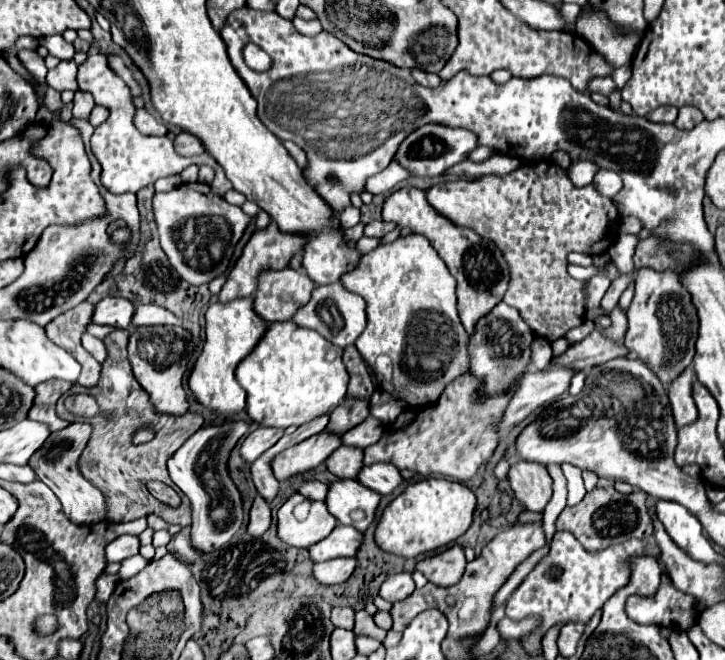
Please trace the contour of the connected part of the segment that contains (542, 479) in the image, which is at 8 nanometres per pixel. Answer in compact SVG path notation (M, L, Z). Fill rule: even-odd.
M516 461L510 471L510 489L514 491L516 499L528 511L544 511L546 503L552 497L552 477L546 465L530 463L530 461Z

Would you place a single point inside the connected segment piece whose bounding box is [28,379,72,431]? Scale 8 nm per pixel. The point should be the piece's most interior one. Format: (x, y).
(47, 393)

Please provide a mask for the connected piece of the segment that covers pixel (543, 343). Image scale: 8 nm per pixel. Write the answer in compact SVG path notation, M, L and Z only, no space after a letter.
M534 337L532 341L532 361L530 361L530 371L540 371L544 369L552 359L552 349L544 337Z

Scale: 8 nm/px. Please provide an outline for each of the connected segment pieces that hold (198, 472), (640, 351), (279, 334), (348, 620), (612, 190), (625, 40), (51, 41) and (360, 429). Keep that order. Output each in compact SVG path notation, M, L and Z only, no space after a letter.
M230 419L210 427L202 427L168 461L168 473L172 481L186 493L192 503L192 545L200 551L210 551L226 545L242 525L242 499L236 485L228 477L226 461L232 447L246 431L248 423L242 419Z
M642 267L636 271L636 293L628 309L628 331L624 345L632 357L644 361L652 373L668 387L694 357L694 343L698 337L698 317L686 289L682 289L676 273Z
M292 321L270 323L266 333L260 337L258 345L252 349L252 353L248 353L238 363L234 375L240 387L248 395L248 405L246 405L248 417L264 427L280 427L280 429L286 429L290 425L300 427L302 423L332 411L340 401L344 401L346 385L348 385L348 373L342 363L342 349L326 341L320 333L298 327Z
M334 607L330 621L334 623L334 627L352 629L354 627L354 609L352 607Z
M602 169L594 175L594 181L592 185L596 187L596 191L602 195L602 197L614 197L620 189L622 189L622 179L618 173L614 171L608 171L608 169Z
M590 13L578 15L576 33L584 37L598 53L602 53L612 69L630 65L634 49L640 41L640 35L618 33L618 29L610 29L610 21L606 21L606 17L590 17Z
M50 35L40 40L40 45L48 49L49 54L57 57L60 60L70 60L74 57L74 47L72 43L66 43L62 39L62 35Z
M370 415L370 417L366 417L366 421L356 425L354 429L346 431L342 435L342 441L344 441L344 445L366 449L368 445L372 445L372 443L376 443L380 439L382 431L384 431L384 423Z

